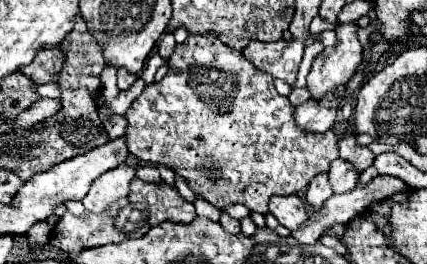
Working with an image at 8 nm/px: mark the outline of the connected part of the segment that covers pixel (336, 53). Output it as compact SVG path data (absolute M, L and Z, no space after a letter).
M341 24L335 28L335 32L339 44L325 48L315 58L307 76L307 90L311 92L311 100L323 100L329 92L337 96L341 90L345 90L347 80L361 64L363 46L357 40L357 26Z

